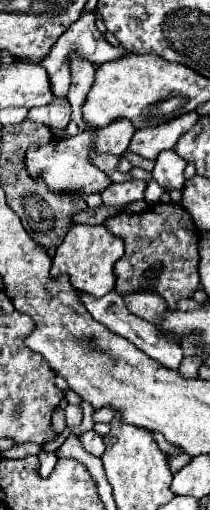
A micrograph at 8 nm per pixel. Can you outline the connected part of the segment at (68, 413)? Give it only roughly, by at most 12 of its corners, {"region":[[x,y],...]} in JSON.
{"region":[[65,407],[65,421],[77,427],[83,419],[81,407]]}

